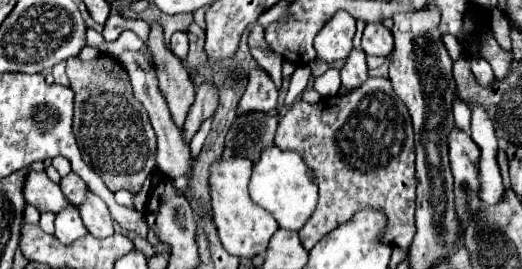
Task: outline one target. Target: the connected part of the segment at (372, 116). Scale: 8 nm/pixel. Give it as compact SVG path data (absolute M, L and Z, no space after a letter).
M368 78L362 86L352 90L346 96L330 96L322 98L316 104L306 104L306 102L296 102L278 122L276 146L286 148L286 150L296 150L302 160L310 166L310 170L316 176L318 182L318 206L310 220L304 224L304 228L298 232L302 246L310 252L312 246L324 238L332 228L350 222L356 212L374 208L384 212L386 216L386 226L384 234L380 234L380 242L392 244L404 249L408 253L408 248L414 238L415 227L415 199L417 180L414 178L414 132L412 132L412 122L410 114L400 102L400 98L394 94L390 80L384 78Z

